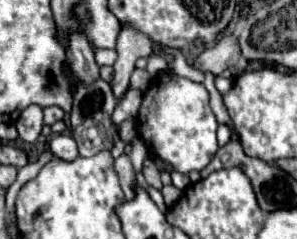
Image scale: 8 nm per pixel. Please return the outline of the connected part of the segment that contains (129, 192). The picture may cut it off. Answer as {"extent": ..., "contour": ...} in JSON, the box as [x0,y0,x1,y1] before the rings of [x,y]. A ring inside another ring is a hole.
{"extent":[115,154,135,198],"contour":[[[127,154],[119,156],[115,160],[115,172],[119,176],[119,182],[121,182],[121,188],[125,192],[125,198],[133,198],[133,184],[135,184],[135,170],[131,166],[131,160]]]}

